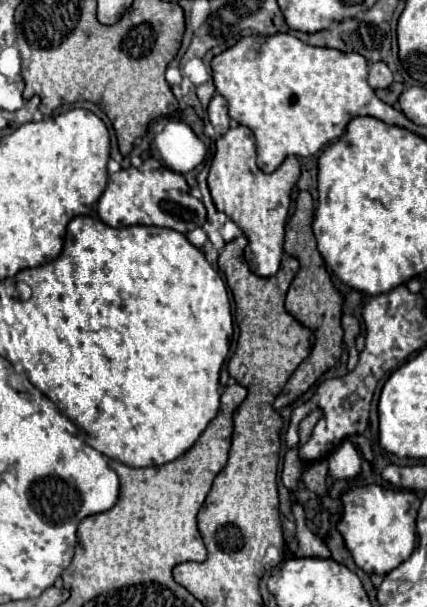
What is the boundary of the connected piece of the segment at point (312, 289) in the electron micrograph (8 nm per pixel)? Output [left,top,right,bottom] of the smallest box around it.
[275,192,343,408]

